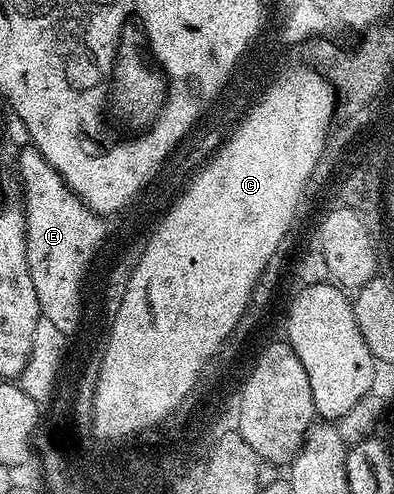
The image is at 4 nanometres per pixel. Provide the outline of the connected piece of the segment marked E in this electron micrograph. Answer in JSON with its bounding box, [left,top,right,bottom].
[20,145,104,331]

